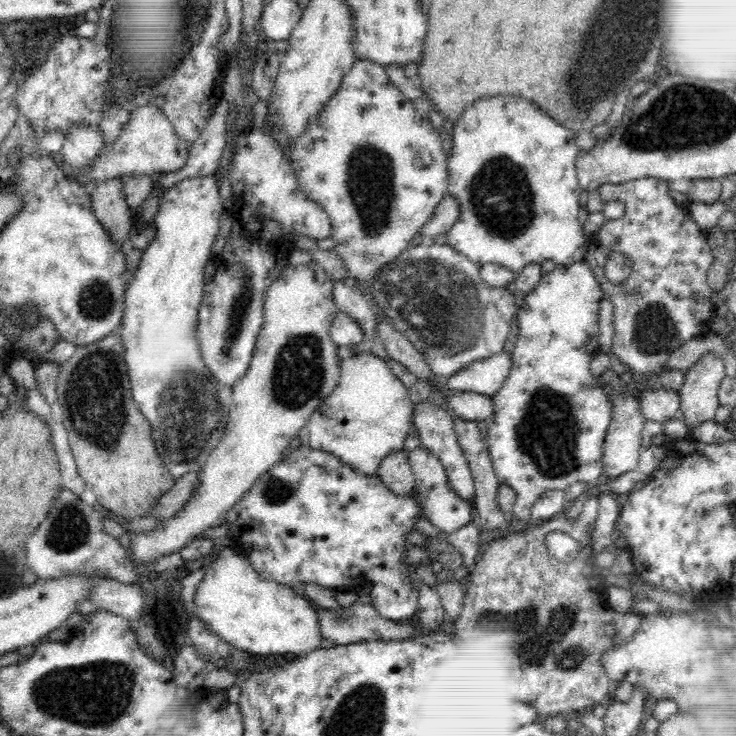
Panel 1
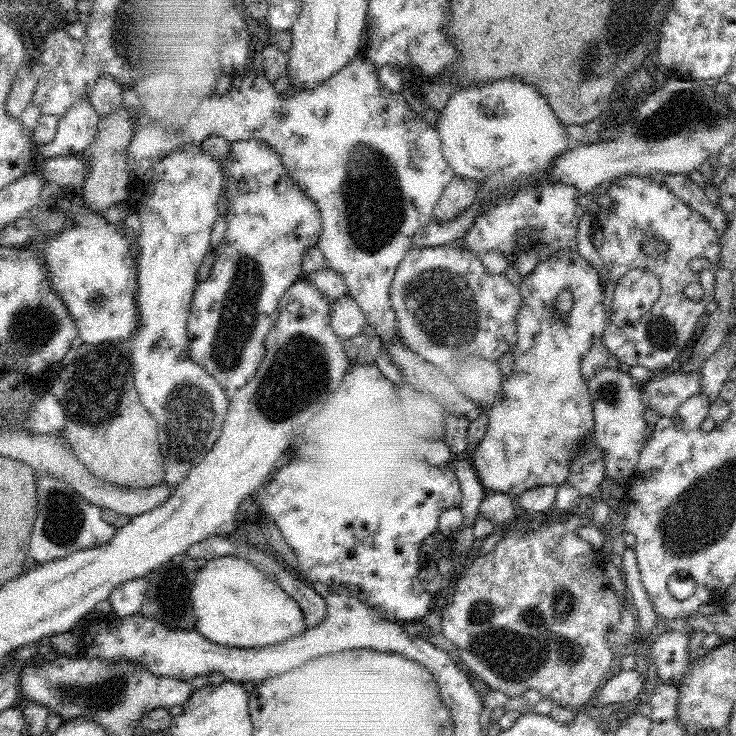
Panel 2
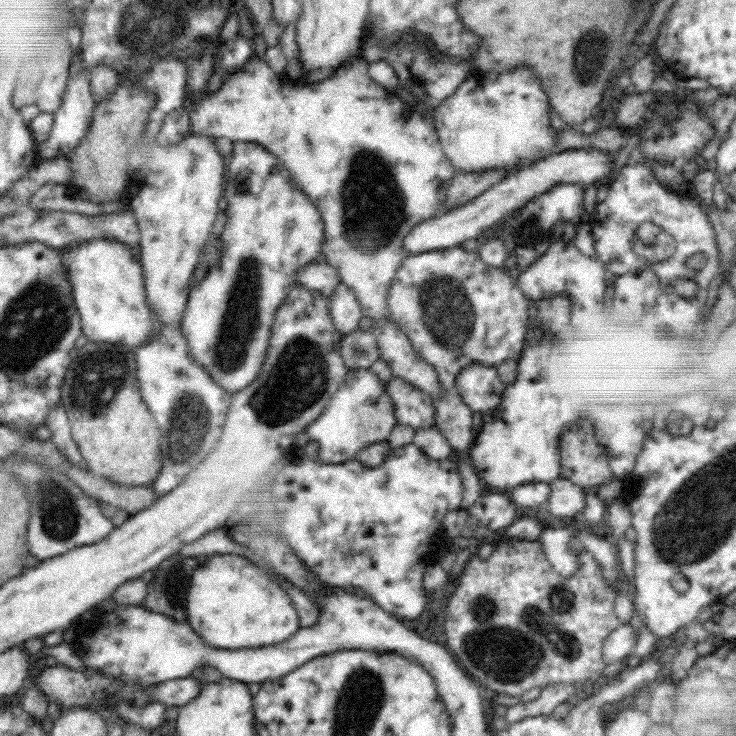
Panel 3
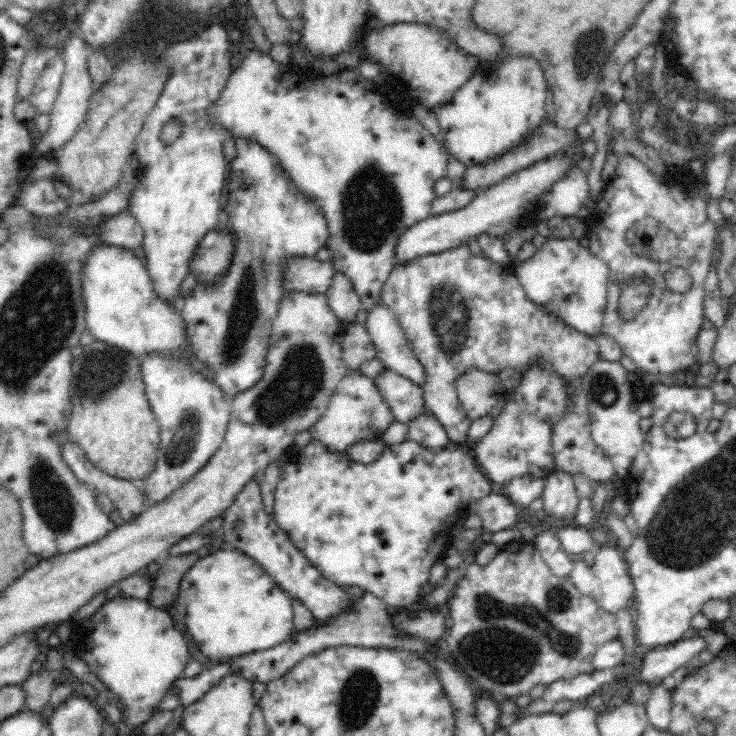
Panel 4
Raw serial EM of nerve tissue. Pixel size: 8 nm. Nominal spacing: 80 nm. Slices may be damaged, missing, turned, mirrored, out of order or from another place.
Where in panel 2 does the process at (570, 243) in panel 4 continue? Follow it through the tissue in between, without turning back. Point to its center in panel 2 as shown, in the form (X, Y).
(542, 418)

